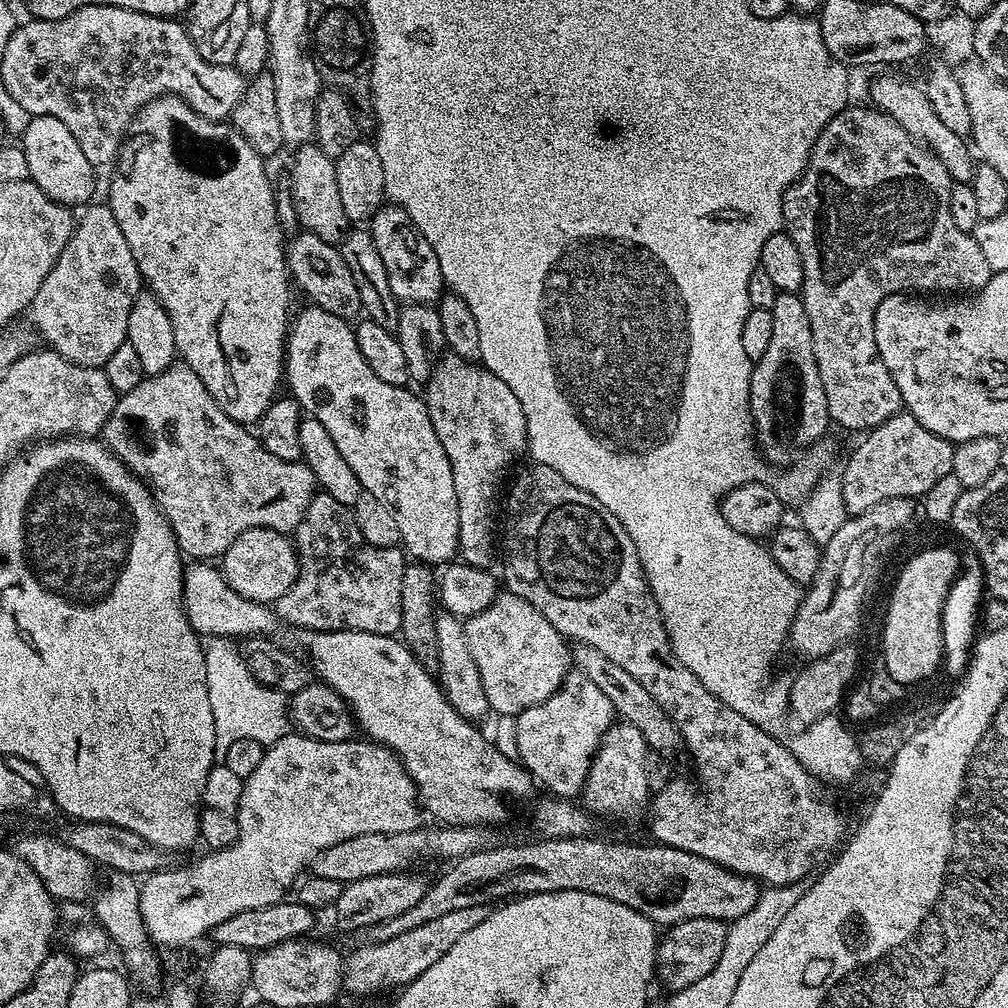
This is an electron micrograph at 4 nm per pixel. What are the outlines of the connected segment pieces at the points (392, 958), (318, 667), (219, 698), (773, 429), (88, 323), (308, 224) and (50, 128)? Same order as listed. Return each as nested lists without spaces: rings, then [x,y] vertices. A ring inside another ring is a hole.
[[[482,904],[470,906],[470,910],[450,910],[450,914],[442,914],[442,918],[433,918],[431,922],[422,922],[422,926],[406,930],[406,934],[398,934],[398,938],[386,938],[386,942],[377,944],[364,942],[344,960],[343,991],[353,992],[356,996],[376,996],[391,988],[403,988],[426,974],[426,970],[430,970],[430,966],[434,966],[434,962],[438,962],[438,958],[442,958],[442,954],[446,954],[458,938],[474,930],[474,926],[478,926],[478,922],[482,922],[488,914],[489,909]]]
[[[304,632],[304,648],[308,651],[307,659],[310,661],[310,668],[313,673],[316,672],[323,683],[333,688],[343,700],[345,700],[352,709],[352,715],[358,725],[359,731],[363,733],[367,739],[377,743],[385,744],[391,748],[393,752],[399,756],[400,761],[404,763],[404,769],[410,774],[412,781],[416,783],[416,791],[418,793],[419,803],[422,805],[423,811],[433,816],[433,821],[439,822],[444,826],[459,826],[461,824],[474,824],[477,826],[489,826],[488,824],[500,824],[508,816],[508,807],[511,806],[512,800],[520,800],[523,796],[528,796],[534,789],[534,781],[529,776],[528,771],[517,763],[516,760],[506,758],[506,754],[502,754],[496,749],[495,743],[491,739],[488,740],[479,732],[477,725],[471,720],[462,718],[462,714],[458,714],[458,710],[454,710],[454,706],[450,706],[450,702],[446,698],[446,694],[440,688],[439,679],[424,665],[416,661],[416,656],[404,643],[403,639],[397,638],[395,635],[383,636],[382,634],[370,634],[369,632]]]
[[[215,636],[205,643],[207,694],[210,697],[211,714],[214,717],[215,760],[223,763],[226,751],[231,743],[241,738],[251,738],[259,744],[271,746],[286,736],[291,729],[290,704],[285,693],[276,688],[266,687],[250,671],[245,655],[236,648],[231,637]]]
[[[782,292],[772,307],[774,334],[766,354],[755,361],[750,378],[750,410],[752,427],[757,445],[772,466],[787,466],[797,454],[803,453],[813,444],[823,441],[824,431],[830,427],[826,390],[822,390],[822,374],[818,374],[818,362],[814,358],[814,338],[810,330],[810,318],[806,314],[803,299],[795,292]]]
[[[107,203],[95,204],[85,207],[84,217],[75,221],[72,237],[42,286],[38,286],[30,309],[32,320],[51,351],[91,368],[103,366],[110,354],[125,343],[130,310],[142,295],[140,271],[118,226],[118,218],[114,218]]]
[[[315,146],[295,149],[292,160],[292,205],[296,211],[297,225],[310,234],[318,234],[322,242],[339,245],[350,231],[346,210],[342,207],[342,197],[338,195],[338,174],[333,157],[322,154]]]
[[[33,116],[30,126],[22,133],[22,147],[26,162],[30,162],[30,178],[52,200],[69,206],[84,206],[93,199],[92,191],[96,188],[97,169],[82,154],[74,134],[58,118]]]

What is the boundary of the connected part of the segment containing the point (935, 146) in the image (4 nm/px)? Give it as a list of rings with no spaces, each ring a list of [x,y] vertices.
[[[880,76],[872,84],[872,100],[871,103],[877,112],[885,112],[890,118],[894,118],[914,139],[932,149],[942,162],[942,166],[946,166],[948,175],[953,181],[971,181],[974,156],[970,151],[969,141],[965,137],[954,134],[954,130],[949,130],[938,118],[938,114],[934,114],[934,106],[930,106],[930,98],[926,98],[923,87],[919,83],[911,84],[910,81],[899,80],[896,76]]]

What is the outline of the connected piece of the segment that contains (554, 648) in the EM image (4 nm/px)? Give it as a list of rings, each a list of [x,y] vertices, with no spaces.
[[[504,590],[499,593],[492,605],[487,606],[481,613],[474,614],[464,620],[466,642],[470,642],[470,654],[474,654],[474,662],[478,665],[478,674],[482,674],[482,690],[486,690],[489,709],[497,717],[514,716],[530,710],[538,702],[550,698],[562,686],[566,674],[570,670],[570,644],[560,631],[530,602],[518,598],[514,593]]]

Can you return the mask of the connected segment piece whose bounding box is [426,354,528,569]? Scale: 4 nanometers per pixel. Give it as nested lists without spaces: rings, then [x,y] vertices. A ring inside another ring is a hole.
[[[445,354],[436,361],[436,367],[432,370],[432,376],[426,381],[428,388],[428,396],[426,395],[426,403],[428,413],[430,414],[430,422],[434,426],[434,434],[438,434],[438,442],[442,442],[442,450],[446,450],[446,458],[450,458],[450,470],[454,470],[454,494],[458,498],[458,532],[460,550],[459,559],[463,563],[472,567],[485,568],[489,567],[492,560],[492,547],[498,544],[498,516],[492,513],[492,503],[496,500],[496,495],[500,492],[500,483],[504,480],[504,471],[519,458],[525,455],[528,446],[528,435],[526,434],[526,414],[522,414],[522,402],[518,402],[518,398],[514,398],[514,394],[510,390],[510,386],[506,386],[506,382],[502,382],[502,378],[498,378],[494,373],[488,371],[487,368],[476,362],[469,362],[458,358],[451,354]]]

